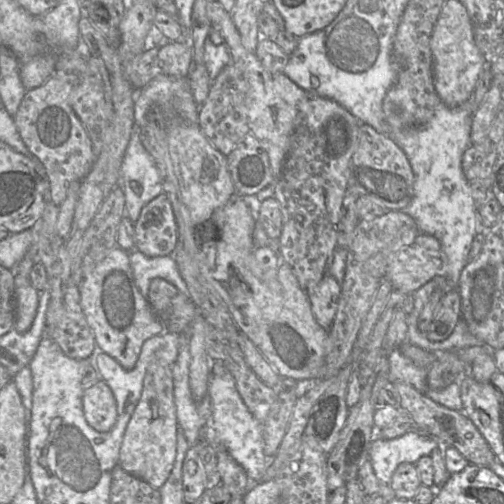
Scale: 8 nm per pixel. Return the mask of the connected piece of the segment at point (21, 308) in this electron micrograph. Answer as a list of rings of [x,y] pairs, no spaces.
[[[14,275],[14,286],[16,295],[16,319],[14,329],[20,333],[28,331],[34,321],[39,291],[31,284],[29,278]]]

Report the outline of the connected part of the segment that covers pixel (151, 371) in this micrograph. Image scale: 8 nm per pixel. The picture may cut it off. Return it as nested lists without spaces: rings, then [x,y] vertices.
[[[153,360],[146,370],[141,397],[126,427],[119,453],[119,464],[129,474],[159,490],[174,465],[177,430],[172,367],[164,360]]]

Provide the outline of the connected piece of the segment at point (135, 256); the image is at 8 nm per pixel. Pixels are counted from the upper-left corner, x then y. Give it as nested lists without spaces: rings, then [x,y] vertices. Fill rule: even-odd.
[[[134,249],[129,252],[129,259],[135,284],[145,298],[148,295],[150,282],[154,278],[162,278],[181,293],[188,294],[187,286],[172,255],[149,257]]]

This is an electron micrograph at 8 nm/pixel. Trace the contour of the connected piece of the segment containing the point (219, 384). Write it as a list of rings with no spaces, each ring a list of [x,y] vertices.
[[[209,371],[209,387],[208,387],[208,396],[210,400],[210,405],[211,405],[211,415],[210,418],[207,420],[206,425],[203,427],[203,440],[209,443],[213,448],[216,450],[216,456],[217,456],[217,449],[218,448],[223,448],[225,451],[227,451],[230,456],[240,465],[243,467],[245,470],[247,477],[250,480],[250,483],[258,483],[262,481],[263,476],[265,475],[265,472],[269,466],[269,460],[267,456],[264,454],[264,439],[263,439],[263,424],[258,422],[253,415],[250,413],[246,405],[244,404],[241,396],[239,395],[236,386],[235,386],[235,381],[232,376],[232,374],[225,375],[223,377],[219,376],[213,376],[211,372]]]

